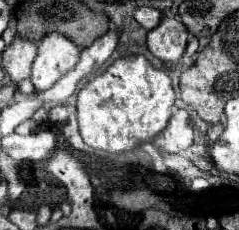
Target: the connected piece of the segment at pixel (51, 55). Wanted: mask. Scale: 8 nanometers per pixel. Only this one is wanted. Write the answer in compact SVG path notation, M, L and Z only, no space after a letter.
M45 36L39 42L39 52L33 62L31 70L31 82L35 90L47 90L51 88L61 74L65 74L69 68L73 68L79 60L81 48L77 44L71 44L65 36Z

